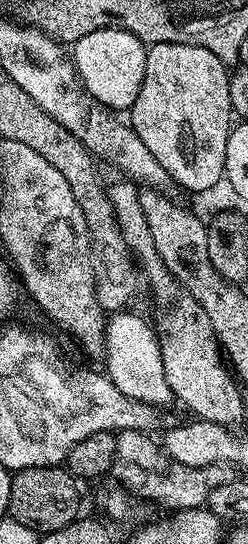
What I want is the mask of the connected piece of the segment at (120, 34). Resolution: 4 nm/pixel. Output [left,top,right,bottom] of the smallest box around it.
[70,26,148,110]

